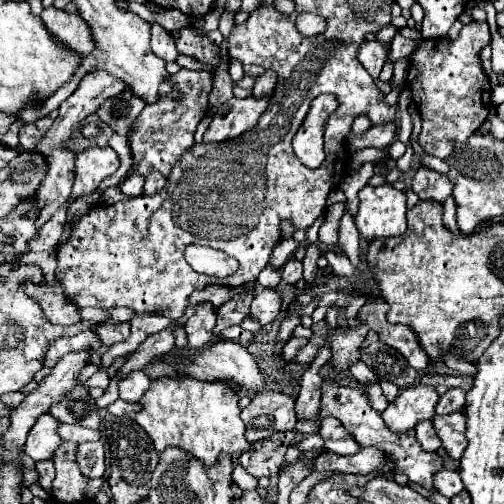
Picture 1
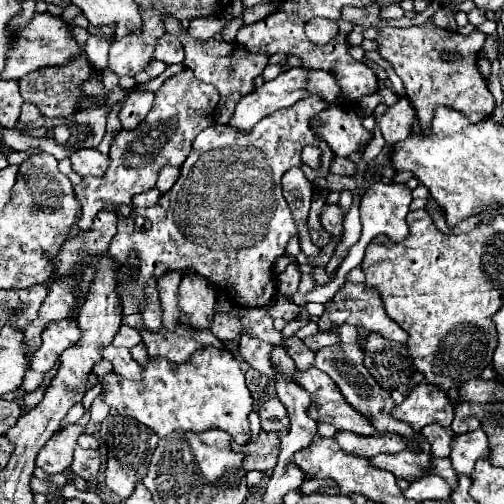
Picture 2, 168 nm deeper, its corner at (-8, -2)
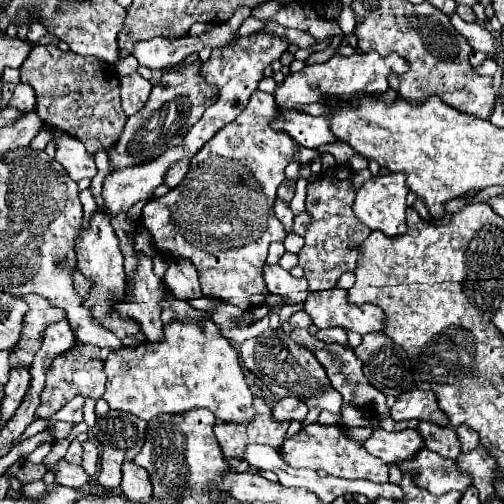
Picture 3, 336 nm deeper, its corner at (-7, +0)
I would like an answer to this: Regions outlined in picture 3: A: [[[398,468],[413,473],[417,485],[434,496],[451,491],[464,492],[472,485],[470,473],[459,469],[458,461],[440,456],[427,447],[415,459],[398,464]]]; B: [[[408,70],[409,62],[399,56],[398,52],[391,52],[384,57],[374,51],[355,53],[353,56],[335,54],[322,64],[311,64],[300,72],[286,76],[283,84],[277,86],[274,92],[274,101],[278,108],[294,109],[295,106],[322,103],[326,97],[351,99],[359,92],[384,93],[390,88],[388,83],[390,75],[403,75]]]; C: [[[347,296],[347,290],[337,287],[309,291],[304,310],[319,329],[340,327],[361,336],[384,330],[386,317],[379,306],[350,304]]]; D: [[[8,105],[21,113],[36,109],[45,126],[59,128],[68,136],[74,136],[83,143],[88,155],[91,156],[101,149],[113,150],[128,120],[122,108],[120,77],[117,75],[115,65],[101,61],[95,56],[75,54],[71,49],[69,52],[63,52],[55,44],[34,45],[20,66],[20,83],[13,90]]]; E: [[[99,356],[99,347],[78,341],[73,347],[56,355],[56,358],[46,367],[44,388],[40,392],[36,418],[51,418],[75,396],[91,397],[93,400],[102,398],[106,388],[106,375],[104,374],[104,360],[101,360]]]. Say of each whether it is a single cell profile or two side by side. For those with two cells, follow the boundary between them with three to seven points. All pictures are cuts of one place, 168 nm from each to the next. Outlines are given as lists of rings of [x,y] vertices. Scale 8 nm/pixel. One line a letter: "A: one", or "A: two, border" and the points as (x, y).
A: one
B: one
C: one
D: two, border (20, 82), (22, 81), (32, 88), (36, 108)
E: one

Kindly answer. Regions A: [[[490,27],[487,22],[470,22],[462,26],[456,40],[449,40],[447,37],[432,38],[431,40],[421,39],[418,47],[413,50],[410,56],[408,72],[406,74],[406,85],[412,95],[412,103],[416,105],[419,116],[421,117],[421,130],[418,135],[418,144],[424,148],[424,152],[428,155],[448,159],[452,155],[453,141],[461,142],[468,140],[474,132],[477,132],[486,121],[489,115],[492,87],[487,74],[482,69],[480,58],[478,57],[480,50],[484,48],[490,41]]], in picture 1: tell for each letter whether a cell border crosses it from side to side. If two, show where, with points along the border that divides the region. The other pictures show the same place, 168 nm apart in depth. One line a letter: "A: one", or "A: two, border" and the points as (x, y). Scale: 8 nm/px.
A: one

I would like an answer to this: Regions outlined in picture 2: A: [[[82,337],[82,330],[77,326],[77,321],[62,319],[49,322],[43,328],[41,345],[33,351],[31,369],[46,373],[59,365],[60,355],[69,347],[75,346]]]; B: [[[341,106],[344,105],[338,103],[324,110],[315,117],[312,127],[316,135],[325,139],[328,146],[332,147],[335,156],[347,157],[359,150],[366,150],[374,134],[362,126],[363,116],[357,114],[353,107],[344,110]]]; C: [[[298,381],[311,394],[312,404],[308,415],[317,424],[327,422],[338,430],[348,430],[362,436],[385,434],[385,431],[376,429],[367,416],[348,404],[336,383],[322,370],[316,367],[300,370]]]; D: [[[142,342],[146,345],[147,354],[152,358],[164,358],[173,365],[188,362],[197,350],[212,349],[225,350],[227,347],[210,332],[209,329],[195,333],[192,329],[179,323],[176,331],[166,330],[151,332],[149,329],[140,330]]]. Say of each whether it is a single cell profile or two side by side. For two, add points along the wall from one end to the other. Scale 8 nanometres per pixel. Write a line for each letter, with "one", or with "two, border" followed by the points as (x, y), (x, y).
A: one
B: one
C: one
D: one

